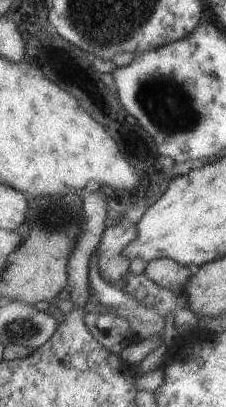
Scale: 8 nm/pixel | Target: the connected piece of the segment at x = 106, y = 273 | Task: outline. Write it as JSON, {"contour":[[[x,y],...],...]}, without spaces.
{"contour":[[[127,218],[104,230],[96,252],[99,255],[100,275],[105,282],[118,281],[129,270],[132,258],[125,256],[122,250],[137,235],[136,224]]]}

